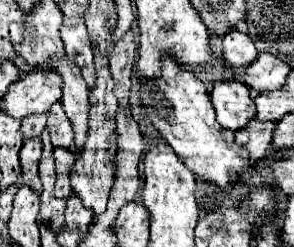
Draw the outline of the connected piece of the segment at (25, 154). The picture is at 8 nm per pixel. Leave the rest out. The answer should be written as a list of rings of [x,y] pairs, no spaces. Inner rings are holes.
[[[30,139],[24,141],[24,147],[20,151],[20,167],[22,167],[22,183],[28,185],[32,191],[40,193],[42,183],[38,177],[38,161],[42,153],[42,141],[40,139]]]

